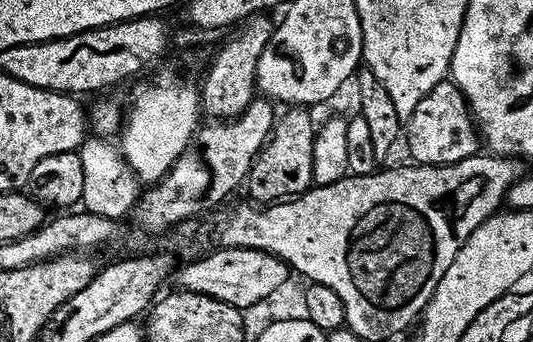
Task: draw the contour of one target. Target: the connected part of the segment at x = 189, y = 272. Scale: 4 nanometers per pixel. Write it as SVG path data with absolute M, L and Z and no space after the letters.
M217 247L214 250L214 253L209 253L198 261L189 261L182 269L180 266L176 270L175 281L177 277L181 284L178 286L184 292L207 295L211 299L219 299L223 303L231 303L237 309L248 311L252 305L267 300L276 289L283 288L285 280L291 277L289 266L267 251L243 247Z

